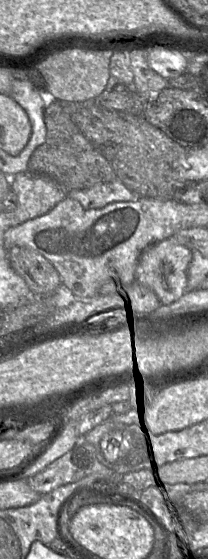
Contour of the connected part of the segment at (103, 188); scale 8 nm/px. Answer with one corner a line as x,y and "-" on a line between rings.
117,177
105,183
97,183
89,188
71,190
67,197
76,199
86,209
97,209
112,202
133,201
139,196

